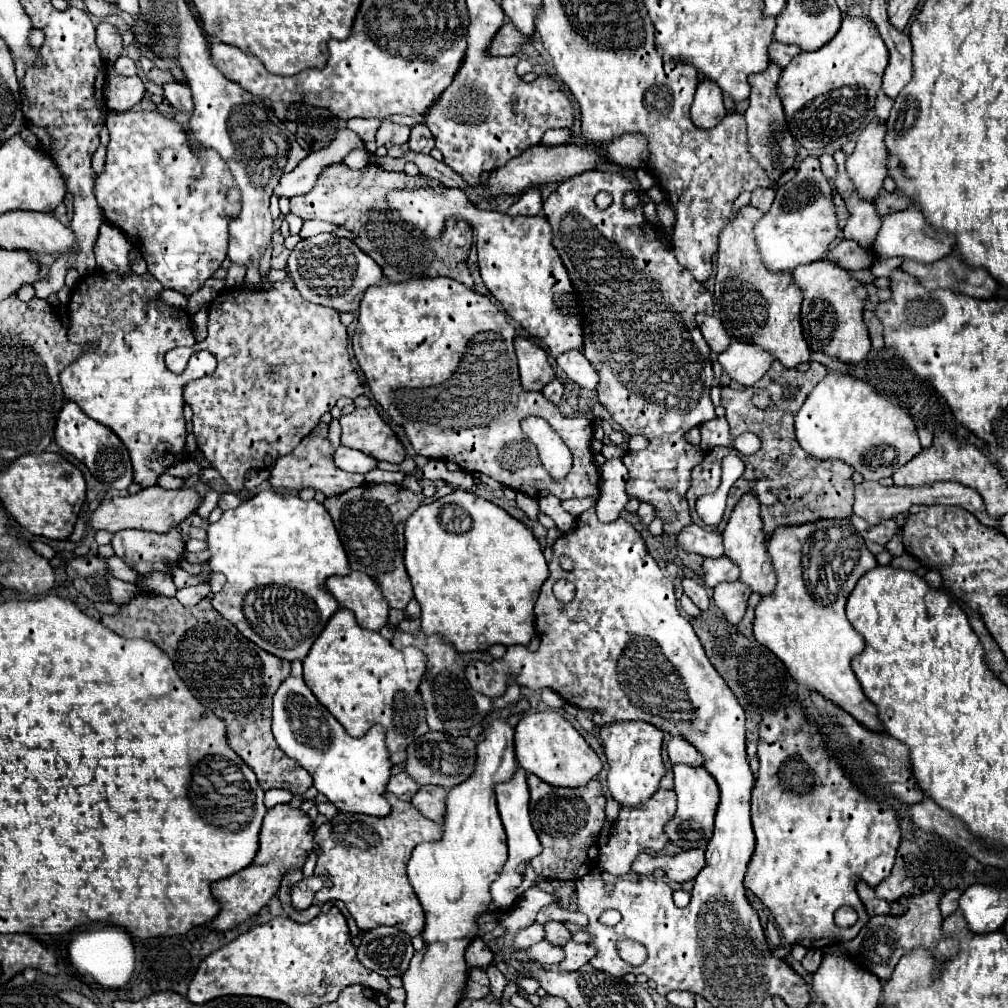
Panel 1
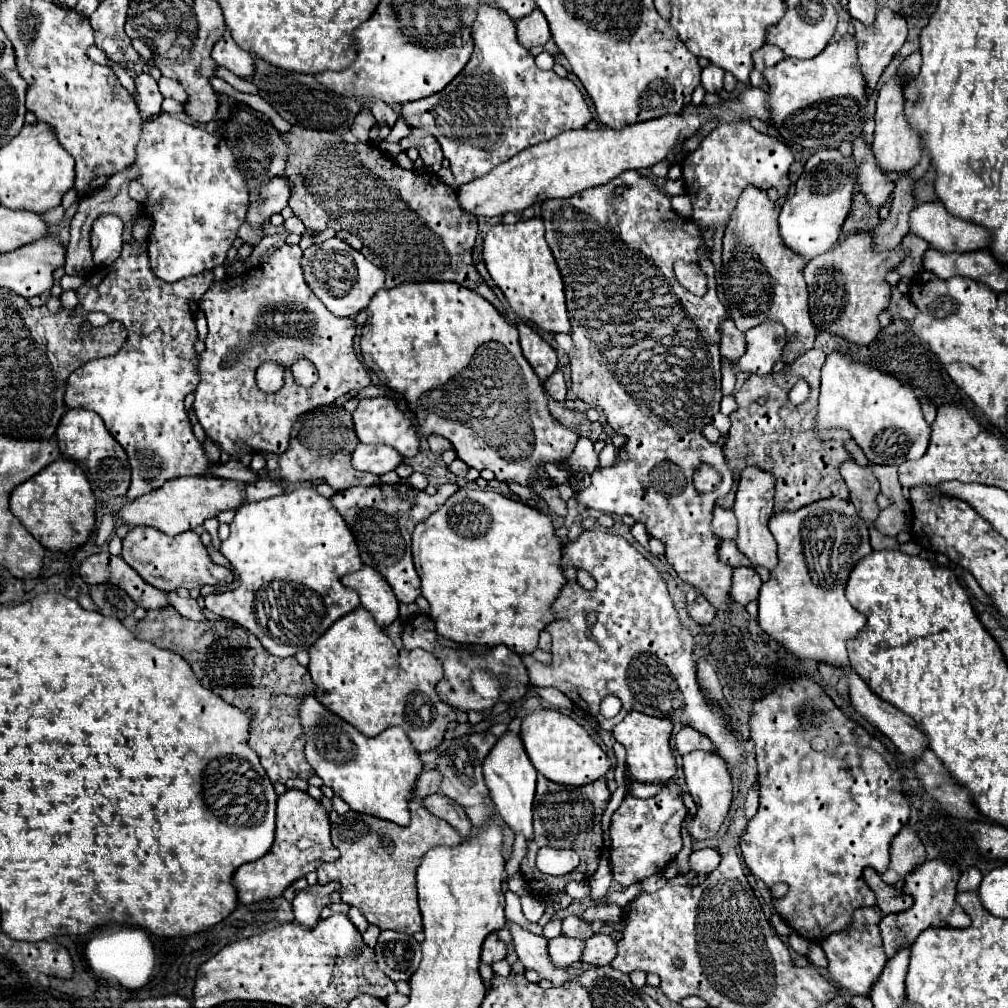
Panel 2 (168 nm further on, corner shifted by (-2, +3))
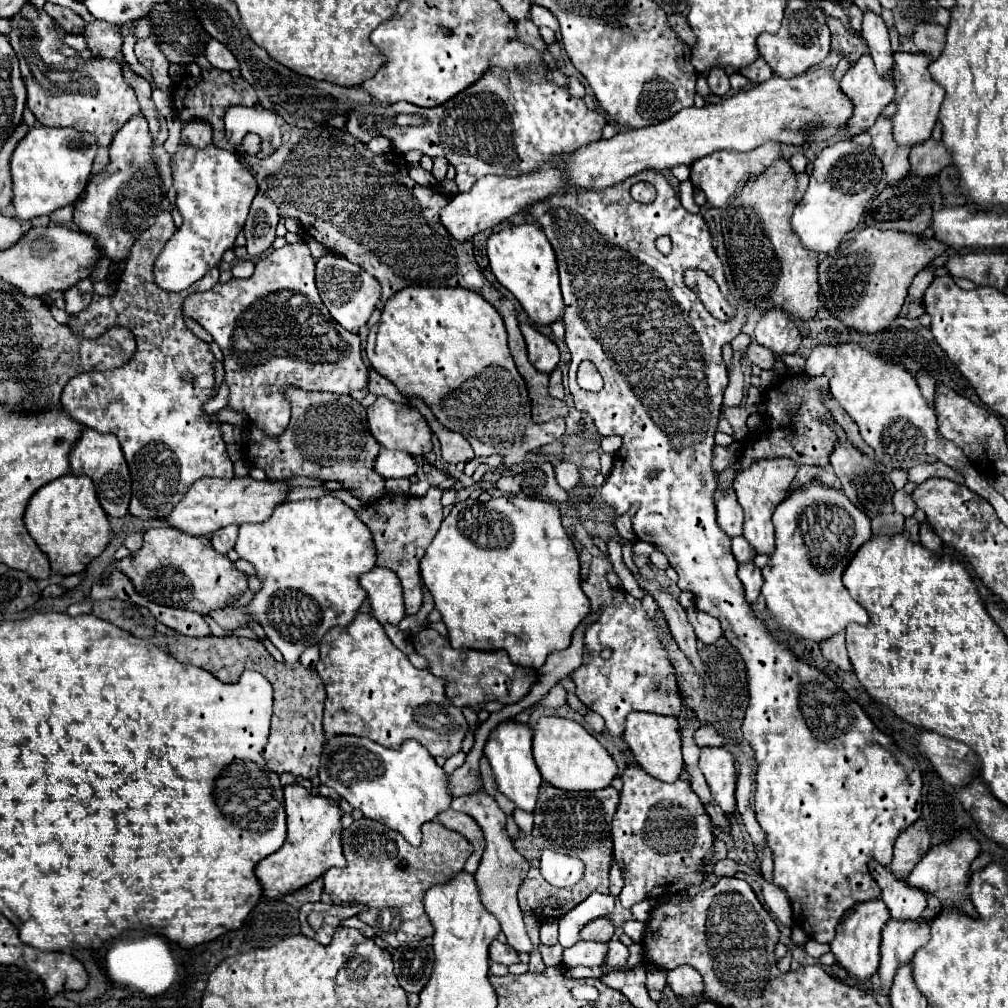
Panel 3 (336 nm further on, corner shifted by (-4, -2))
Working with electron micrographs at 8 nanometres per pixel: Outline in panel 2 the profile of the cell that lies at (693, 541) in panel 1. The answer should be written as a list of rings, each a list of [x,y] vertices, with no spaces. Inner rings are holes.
[[[715,506],[715,510],[713,510],[713,530],[715,530],[715,536],[721,538],[721,540],[735,540],[737,538],[735,512]]]

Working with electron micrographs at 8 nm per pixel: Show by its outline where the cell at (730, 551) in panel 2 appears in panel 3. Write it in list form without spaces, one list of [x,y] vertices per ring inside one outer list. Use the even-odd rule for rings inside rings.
[[[733,537],[731,539],[731,549],[733,549],[733,555],[735,555],[735,561],[739,565],[743,563],[751,563],[755,559],[755,551],[749,543],[745,543],[745,537]]]

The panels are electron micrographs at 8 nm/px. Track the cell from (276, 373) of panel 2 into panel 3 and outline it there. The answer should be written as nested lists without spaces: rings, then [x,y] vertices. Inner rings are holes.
[[[297,387],[284,388],[285,398],[291,403],[291,423],[281,437],[267,437],[255,425],[247,425],[245,459],[261,467],[267,479],[315,477],[321,481],[339,481],[359,501],[367,503],[385,491],[385,479],[373,471],[373,459],[381,445],[371,437],[365,407],[349,395],[307,393]]]

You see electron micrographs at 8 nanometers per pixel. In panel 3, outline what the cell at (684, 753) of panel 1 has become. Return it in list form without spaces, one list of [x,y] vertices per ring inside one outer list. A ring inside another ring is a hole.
[[[701,725],[693,735],[697,747],[721,747],[725,743],[725,737],[715,731],[713,725]]]

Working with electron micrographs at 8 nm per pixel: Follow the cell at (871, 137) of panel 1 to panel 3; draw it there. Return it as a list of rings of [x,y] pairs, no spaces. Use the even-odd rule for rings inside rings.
[[[895,53],[893,55],[893,83],[895,83],[895,99],[897,105],[895,115],[891,117],[893,123],[893,137],[901,147],[913,147],[917,143],[925,143],[931,137],[931,131],[937,123],[939,107],[943,103],[945,91],[931,79],[927,65],[931,63],[923,53]]]

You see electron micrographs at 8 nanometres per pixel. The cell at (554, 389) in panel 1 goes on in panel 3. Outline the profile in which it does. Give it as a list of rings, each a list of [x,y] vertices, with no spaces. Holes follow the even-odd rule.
[[[559,367],[549,375],[549,393],[555,399],[563,399],[563,395],[565,395],[563,383],[561,383],[561,369]]]

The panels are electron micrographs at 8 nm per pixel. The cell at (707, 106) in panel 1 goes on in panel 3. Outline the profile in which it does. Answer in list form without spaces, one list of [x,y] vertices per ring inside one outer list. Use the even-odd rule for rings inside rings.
[[[715,67],[715,69],[709,71],[707,83],[709,83],[713,95],[721,95],[723,97],[729,91],[729,77],[721,67]]]

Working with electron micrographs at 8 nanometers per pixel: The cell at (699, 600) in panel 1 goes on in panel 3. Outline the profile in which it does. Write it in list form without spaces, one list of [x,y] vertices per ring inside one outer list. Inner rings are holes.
[[[691,607],[691,609],[687,609],[687,619],[693,625],[699,641],[715,643],[721,637],[721,623],[713,615],[709,617],[709,613],[699,611],[697,607]]]

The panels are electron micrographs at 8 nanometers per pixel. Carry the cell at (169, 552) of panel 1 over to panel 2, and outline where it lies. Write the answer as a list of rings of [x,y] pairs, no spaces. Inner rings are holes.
[[[137,526],[133,528],[125,540],[123,540],[123,552],[121,558],[151,586],[163,590],[163,592],[175,592],[177,588],[203,588],[207,584],[231,584],[235,576],[231,570],[215,564],[207,548],[203,546],[199,534],[195,532],[183,532],[179,536],[167,536],[159,532],[157,528],[149,526]]]

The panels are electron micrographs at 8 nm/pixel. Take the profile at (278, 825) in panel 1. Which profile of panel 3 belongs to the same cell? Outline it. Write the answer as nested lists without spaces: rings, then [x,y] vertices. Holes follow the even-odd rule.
[[[301,785],[285,787],[285,813],[287,813],[287,839],[279,851],[257,863],[255,875],[263,887],[265,899],[281,899],[307,883],[319,879],[331,867],[345,867],[341,851],[341,815],[343,811],[335,801],[321,795],[307,793]]]

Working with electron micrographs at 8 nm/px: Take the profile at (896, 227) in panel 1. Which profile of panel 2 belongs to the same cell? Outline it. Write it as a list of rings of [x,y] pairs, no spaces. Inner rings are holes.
[[[927,202],[917,206],[911,216],[909,216],[911,232],[921,236],[931,244],[931,248],[941,250],[941,252],[973,252],[973,250],[983,250],[991,242],[991,232],[983,230],[983,226],[975,222],[965,222],[953,214],[947,212],[947,208],[939,202]]]

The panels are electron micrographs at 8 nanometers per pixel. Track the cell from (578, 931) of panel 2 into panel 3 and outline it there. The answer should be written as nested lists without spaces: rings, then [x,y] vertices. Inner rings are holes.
[[[593,919],[593,923],[587,923],[581,929],[581,939],[585,941],[597,941],[597,943],[607,943],[613,935],[613,925],[609,919]]]

